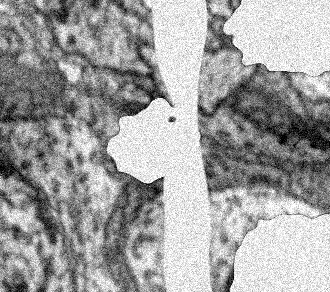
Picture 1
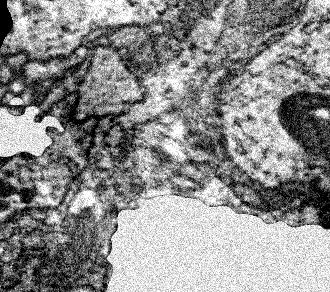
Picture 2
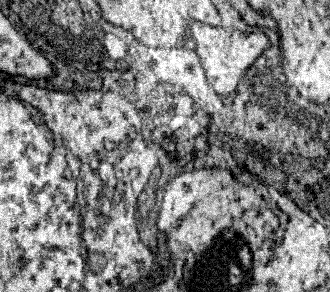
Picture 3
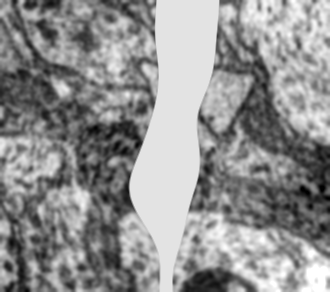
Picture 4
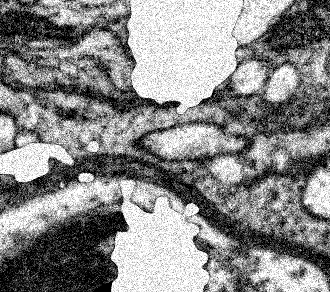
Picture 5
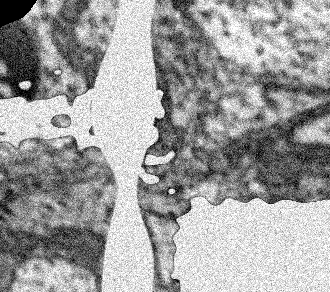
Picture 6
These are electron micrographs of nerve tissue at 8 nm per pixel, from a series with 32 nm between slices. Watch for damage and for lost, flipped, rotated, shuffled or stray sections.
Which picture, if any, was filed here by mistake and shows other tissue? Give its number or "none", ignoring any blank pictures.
5

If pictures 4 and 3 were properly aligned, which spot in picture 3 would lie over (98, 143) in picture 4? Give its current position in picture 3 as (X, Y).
(156, 103)

